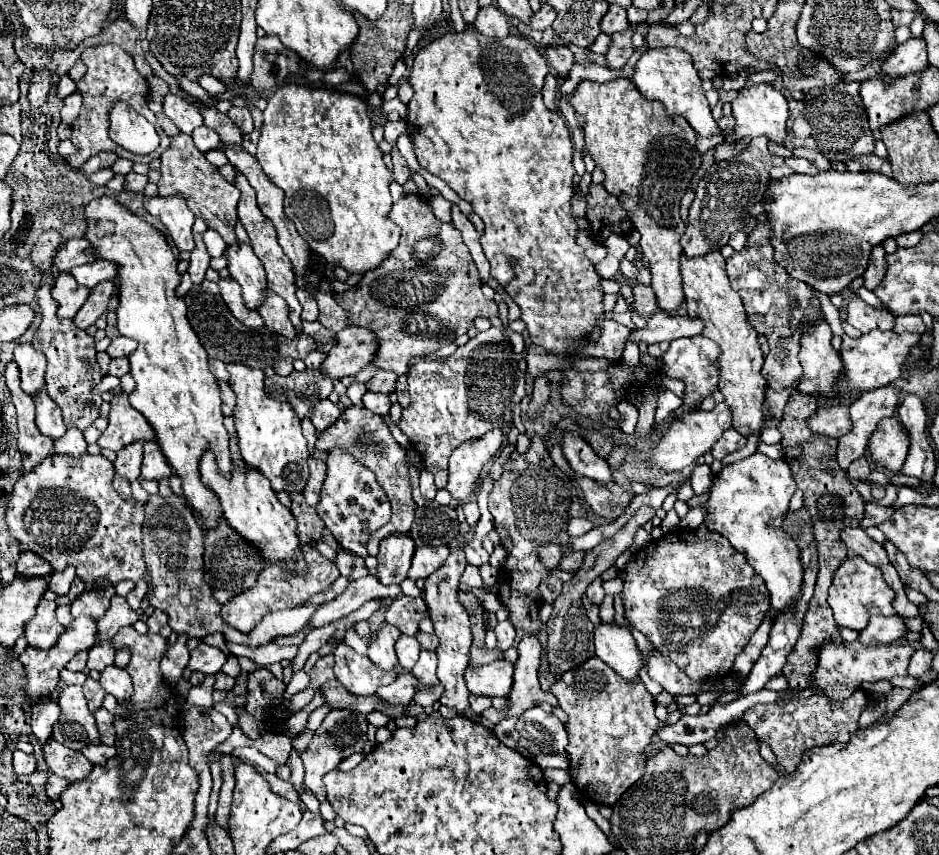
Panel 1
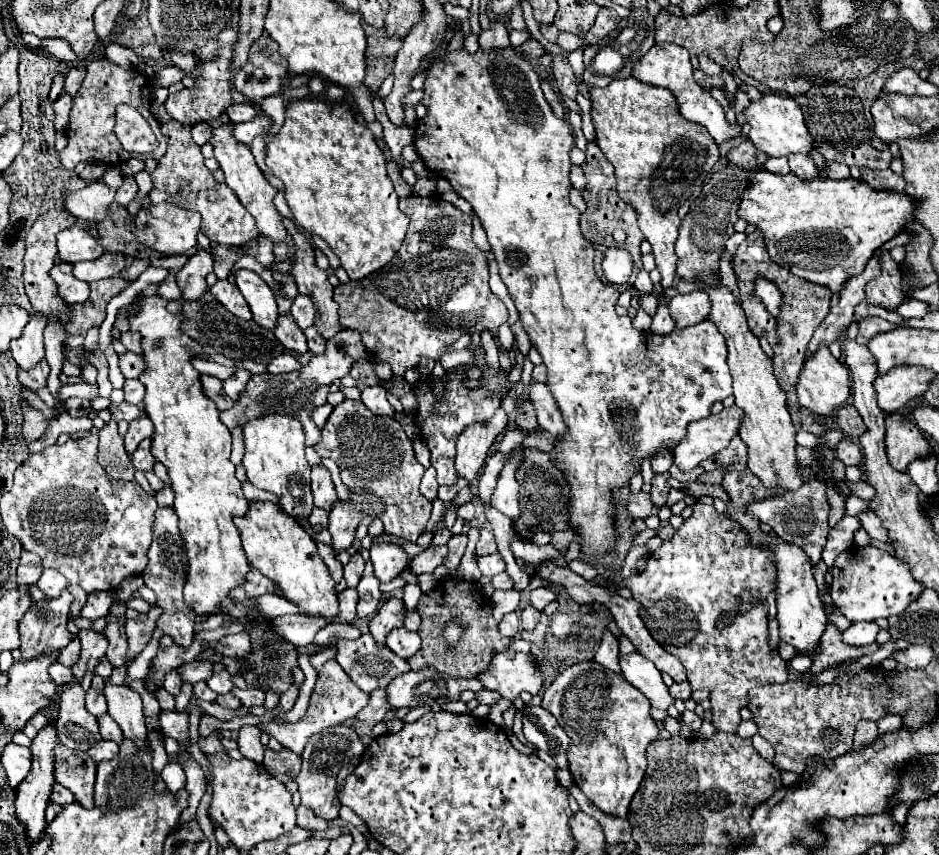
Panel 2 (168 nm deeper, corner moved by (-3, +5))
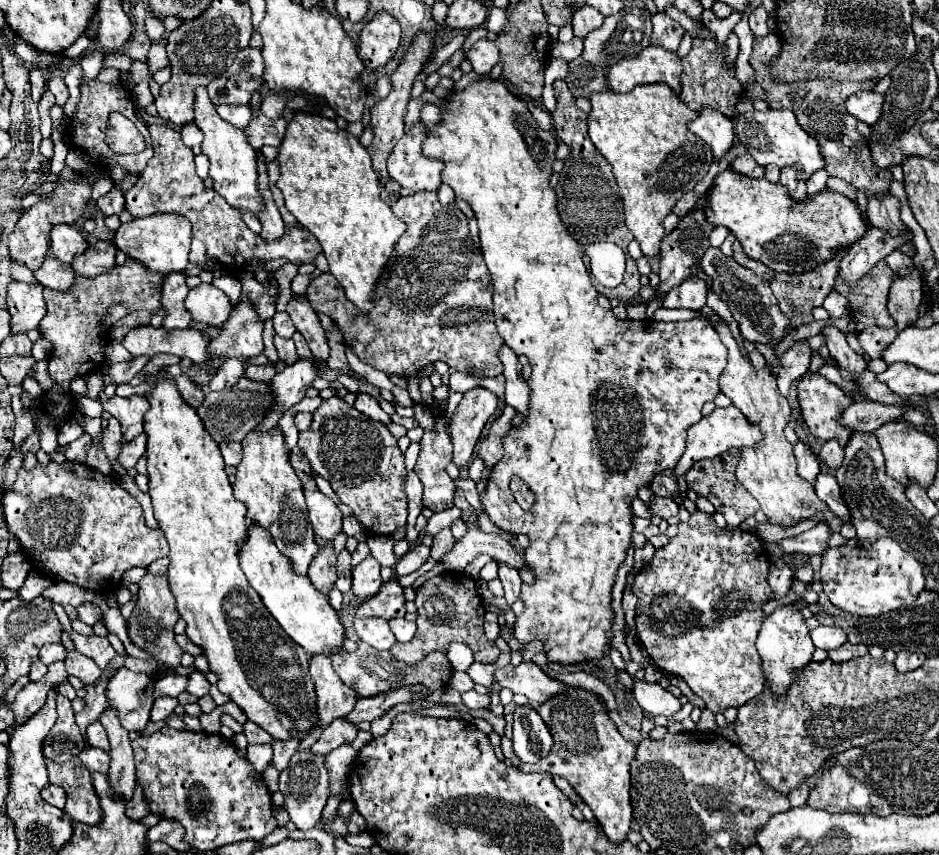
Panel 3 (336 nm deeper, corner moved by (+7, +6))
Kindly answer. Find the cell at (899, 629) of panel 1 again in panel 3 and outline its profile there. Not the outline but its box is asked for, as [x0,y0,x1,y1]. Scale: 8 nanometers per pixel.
[812,625,848,651]

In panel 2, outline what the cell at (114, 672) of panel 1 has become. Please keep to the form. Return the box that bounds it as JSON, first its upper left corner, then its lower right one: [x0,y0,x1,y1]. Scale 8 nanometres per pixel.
[104,680,146,742]

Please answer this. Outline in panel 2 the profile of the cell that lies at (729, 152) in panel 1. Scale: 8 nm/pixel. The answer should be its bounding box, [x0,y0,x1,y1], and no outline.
[728,140,768,170]

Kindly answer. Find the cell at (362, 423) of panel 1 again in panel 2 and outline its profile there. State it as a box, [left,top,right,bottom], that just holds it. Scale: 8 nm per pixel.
[314,400,432,542]

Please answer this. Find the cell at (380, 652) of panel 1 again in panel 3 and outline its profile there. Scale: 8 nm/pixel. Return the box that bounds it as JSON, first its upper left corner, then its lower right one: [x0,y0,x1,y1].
[356,581,404,619]

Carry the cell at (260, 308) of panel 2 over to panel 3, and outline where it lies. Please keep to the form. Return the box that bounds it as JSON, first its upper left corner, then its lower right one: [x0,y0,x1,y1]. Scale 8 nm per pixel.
[208,299,264,360]

